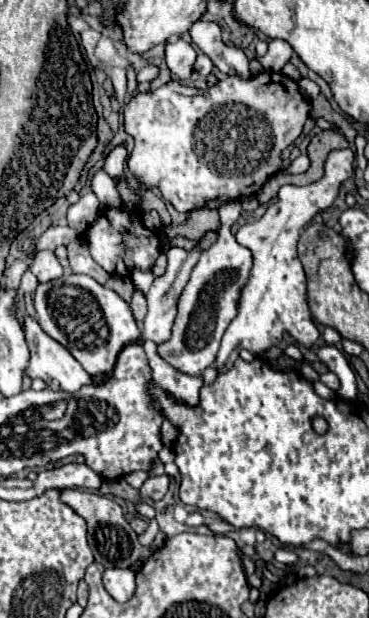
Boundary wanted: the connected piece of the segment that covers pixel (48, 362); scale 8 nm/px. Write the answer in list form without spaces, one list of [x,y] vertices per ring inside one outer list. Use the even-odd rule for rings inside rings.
[[[23,313],[23,315],[19,315],[19,317],[21,317],[19,321],[23,323],[25,341],[27,341],[29,351],[31,351],[31,359],[29,359],[29,365],[27,365],[27,369],[25,369],[27,377],[31,377],[31,379],[39,377],[39,379],[43,379],[43,381],[47,383],[49,389],[53,389],[53,391],[67,391],[67,393],[75,393],[75,391],[79,391],[83,385],[91,385],[91,383],[93,383],[91,375],[75,361],[75,357],[69,353],[69,349],[65,349],[65,347],[63,347],[61,343],[57,343],[55,339],[51,339],[51,337],[39,327],[39,323],[37,323],[33,317],[29,317],[27,313]]]

